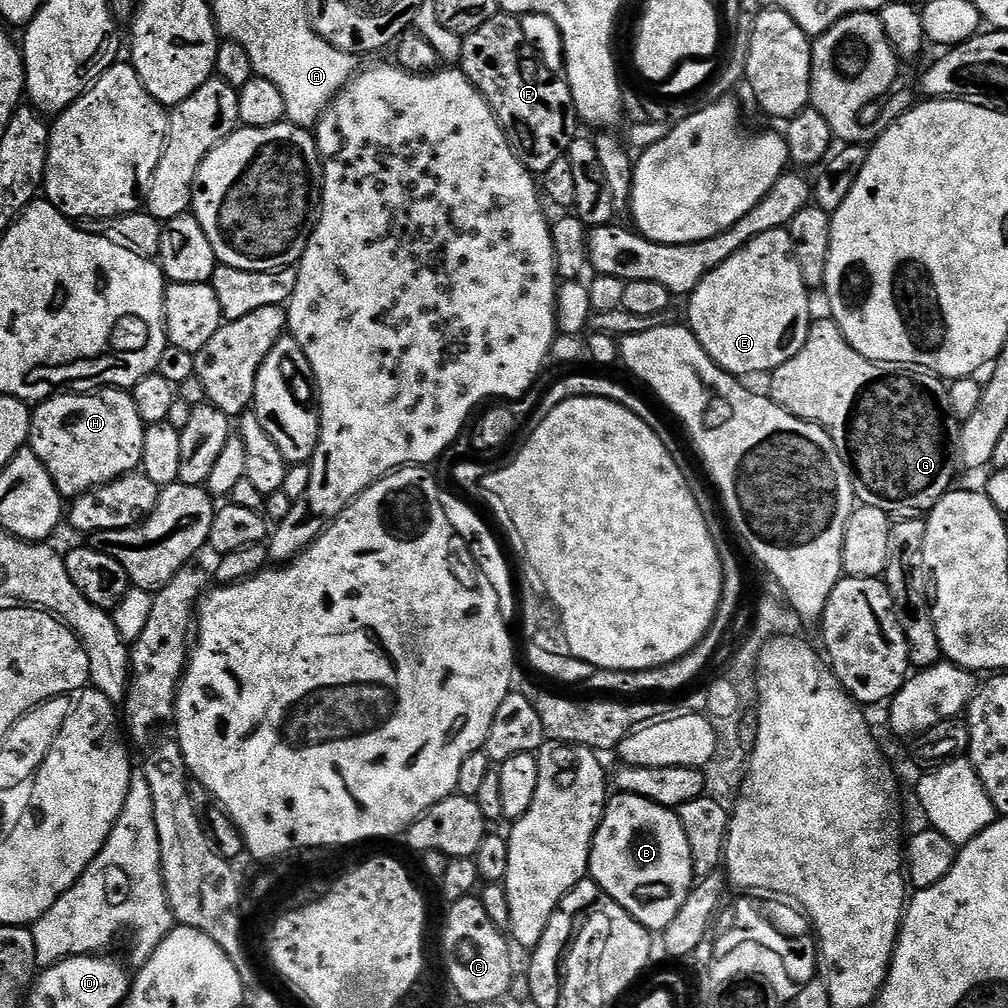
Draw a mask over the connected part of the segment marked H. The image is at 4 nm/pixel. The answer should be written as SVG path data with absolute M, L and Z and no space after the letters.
M105 388L95 394L57 394L39 401L31 413L32 425L28 431L27 447L46 466L61 497L75 498L84 492L98 490L102 485L139 469L146 425L127 391Z

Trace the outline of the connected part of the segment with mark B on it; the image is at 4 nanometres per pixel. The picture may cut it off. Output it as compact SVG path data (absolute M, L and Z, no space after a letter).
M627 794L613 795L605 804L604 817L592 839L588 871L607 896L656 934L674 921L694 885L691 848L677 813Z

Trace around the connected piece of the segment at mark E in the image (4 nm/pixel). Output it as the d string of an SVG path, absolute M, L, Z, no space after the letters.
M788 229L766 230L766 234L758 234L754 242L742 246L738 254L726 258L722 266L710 270L710 274L706 274L702 282L698 282L698 286L686 300L686 324L713 362L732 376L749 378L755 372L770 374L778 366L782 366L782 362L790 362L790 358L794 358L794 354L798 354L798 350L802 350L806 342L814 319L808 296L810 289L806 282L802 282L802 270L798 270Z

